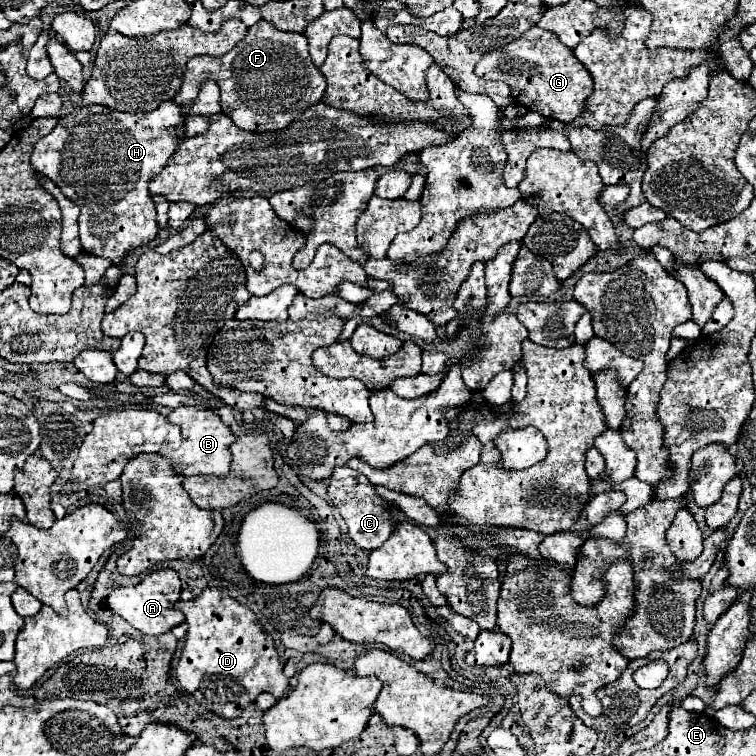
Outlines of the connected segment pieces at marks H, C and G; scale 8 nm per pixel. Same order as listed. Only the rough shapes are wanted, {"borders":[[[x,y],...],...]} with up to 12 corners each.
{"borders":[[[85,105],[31,165],[77,203],[83,251],[121,265],[157,235],[149,181],[185,139],[149,113]],[[345,465],[327,495],[365,551],[381,547],[397,521],[369,479]],[[531,27],[475,65],[515,103],[563,123],[593,77],[555,33]]]}

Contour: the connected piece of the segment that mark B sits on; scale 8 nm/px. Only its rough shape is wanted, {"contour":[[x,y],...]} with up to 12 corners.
{"contour":[[209,409],[167,415],[183,451],[163,455],[183,475],[225,475],[231,429]]}

